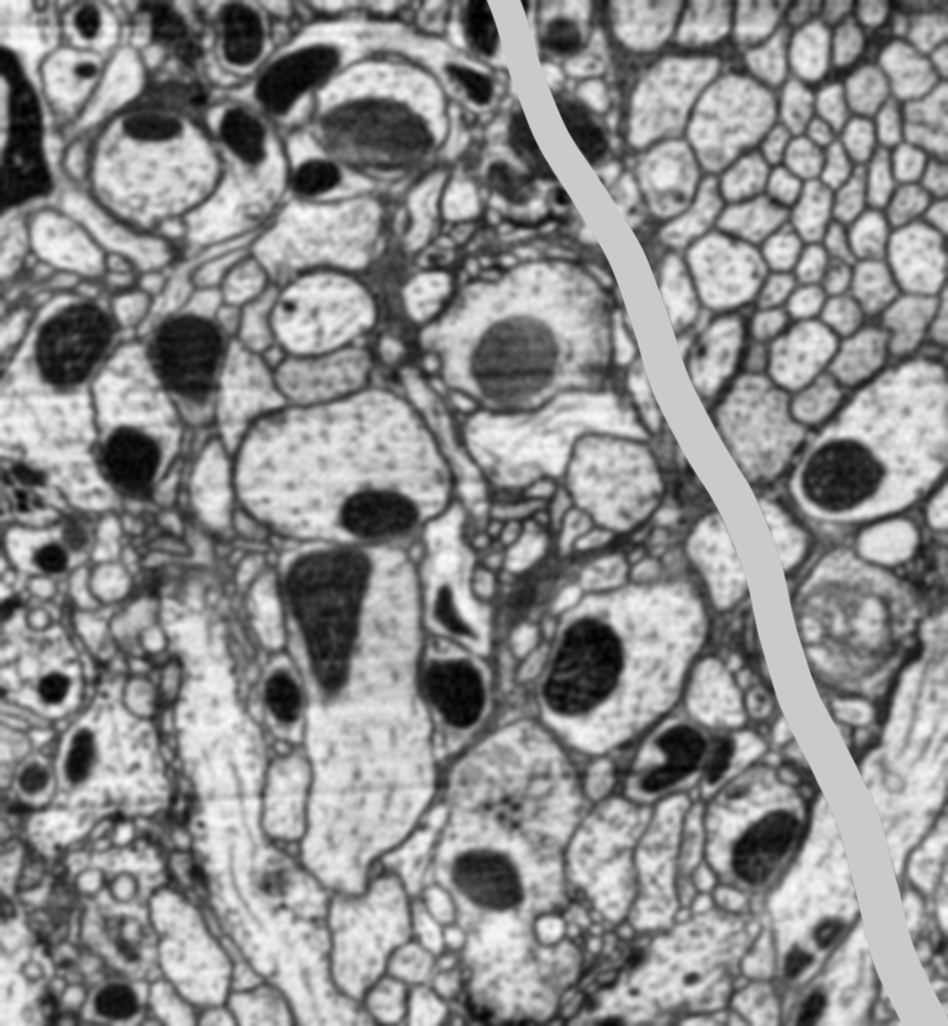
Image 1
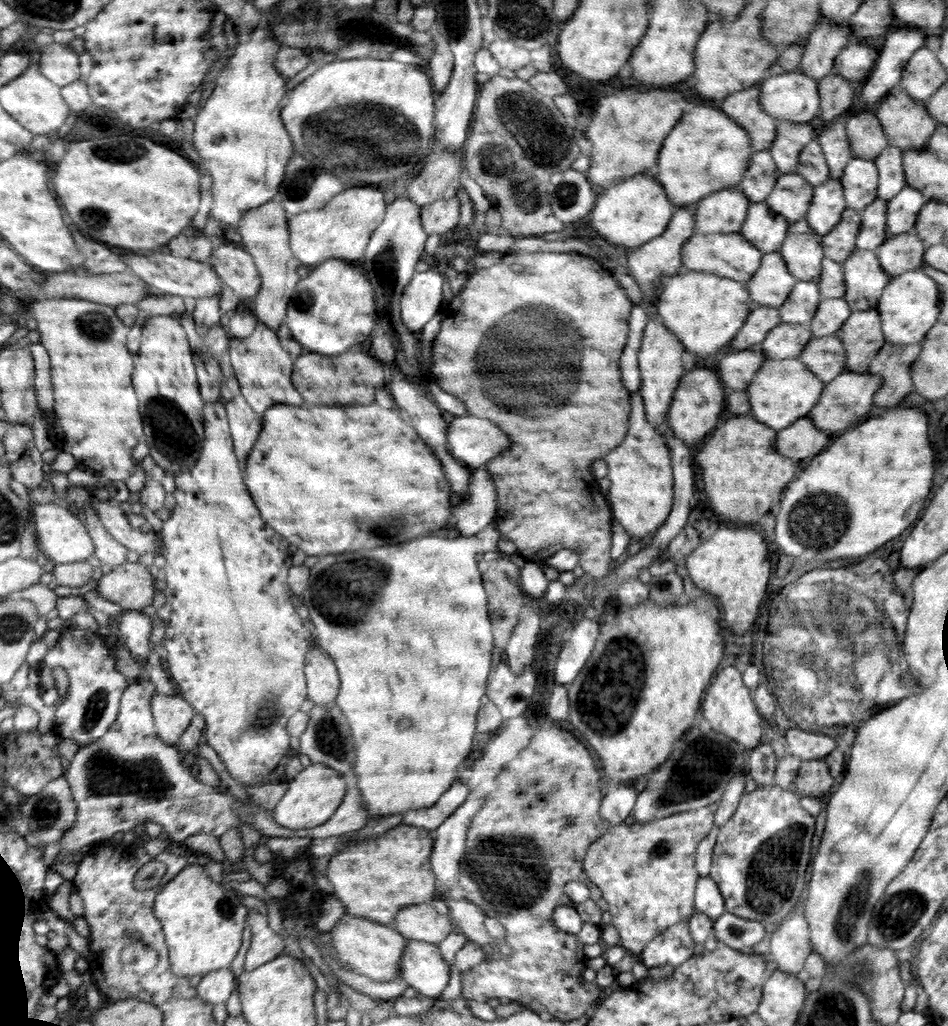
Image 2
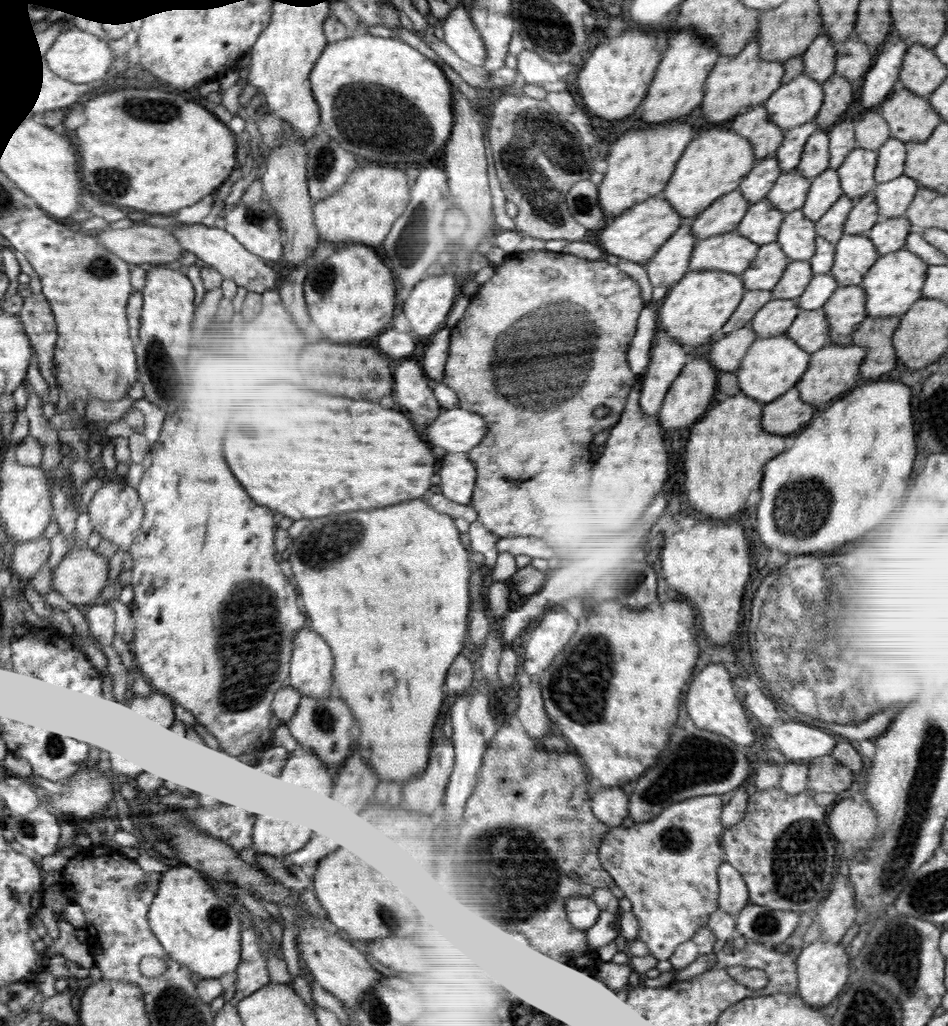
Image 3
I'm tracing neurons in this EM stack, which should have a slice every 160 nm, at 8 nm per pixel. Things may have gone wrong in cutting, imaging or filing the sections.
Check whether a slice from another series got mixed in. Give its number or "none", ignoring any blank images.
none

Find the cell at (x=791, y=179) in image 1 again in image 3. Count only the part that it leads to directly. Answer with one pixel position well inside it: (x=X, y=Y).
(x=763, y=223)

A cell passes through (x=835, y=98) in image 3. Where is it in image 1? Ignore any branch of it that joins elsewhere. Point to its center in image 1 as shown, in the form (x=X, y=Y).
(x=849, y=40)

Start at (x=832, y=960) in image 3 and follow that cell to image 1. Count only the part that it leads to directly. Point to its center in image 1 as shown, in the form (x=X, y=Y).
(x=757, y=1003)

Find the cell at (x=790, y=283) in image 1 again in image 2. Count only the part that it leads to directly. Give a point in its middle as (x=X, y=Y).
(x=762, y=319)

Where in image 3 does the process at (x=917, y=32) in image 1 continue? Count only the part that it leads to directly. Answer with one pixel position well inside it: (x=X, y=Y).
(x=922, y=73)

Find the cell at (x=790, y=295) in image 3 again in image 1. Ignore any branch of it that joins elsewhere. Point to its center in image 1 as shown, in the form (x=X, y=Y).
(x=812, y=268)

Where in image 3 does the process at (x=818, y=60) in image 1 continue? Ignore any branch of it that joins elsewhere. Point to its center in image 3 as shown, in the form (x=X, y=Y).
(x=795, y=104)

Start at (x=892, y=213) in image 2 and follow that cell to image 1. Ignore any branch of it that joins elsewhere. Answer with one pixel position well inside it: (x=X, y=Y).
(x=911, y=162)

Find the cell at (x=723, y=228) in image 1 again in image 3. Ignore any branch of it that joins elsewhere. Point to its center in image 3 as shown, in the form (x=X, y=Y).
(x=729, y=254)

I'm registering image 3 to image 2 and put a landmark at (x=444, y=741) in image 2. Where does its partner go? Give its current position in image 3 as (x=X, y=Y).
(x=426, y=708)

